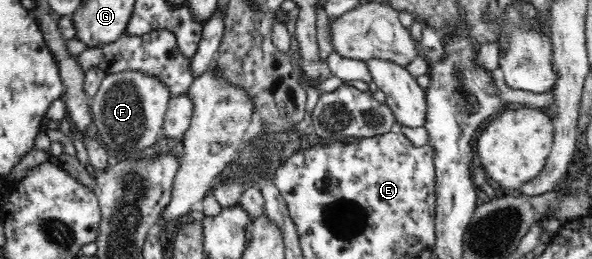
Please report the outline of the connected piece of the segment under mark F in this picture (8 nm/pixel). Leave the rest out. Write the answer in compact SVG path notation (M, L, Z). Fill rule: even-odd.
M140 72L108 74L90 104L93 133L118 162L131 161L160 141L170 99L168 88L154 76Z

